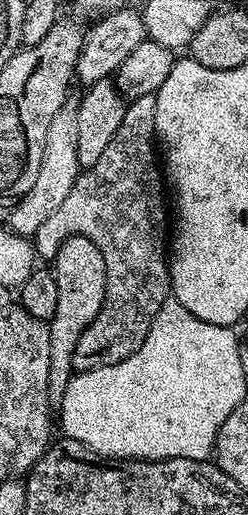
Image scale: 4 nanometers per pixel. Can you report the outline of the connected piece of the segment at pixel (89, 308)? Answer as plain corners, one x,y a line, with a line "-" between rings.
68,235
55,251
53,272
57,283
57,309
53,313
49,329
49,385
47,396
53,405
58,405
65,397
67,383
75,371
75,362
71,354
77,349
77,341
81,341
81,333
93,325
97,313
101,313
101,305
105,301
107,288
107,270
105,257
101,257
101,249
89,241
84,235

